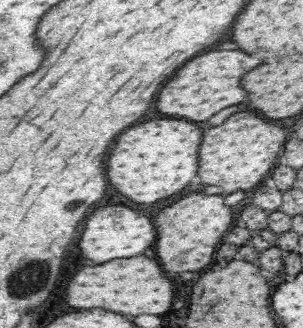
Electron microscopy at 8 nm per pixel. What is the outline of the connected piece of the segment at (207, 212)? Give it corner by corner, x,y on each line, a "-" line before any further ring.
192,193
174,205
162,209
156,215
156,255
166,271
184,273
184,271
198,271
210,265
216,247
222,241
222,235
232,225
232,209
224,205
220,195
204,195

